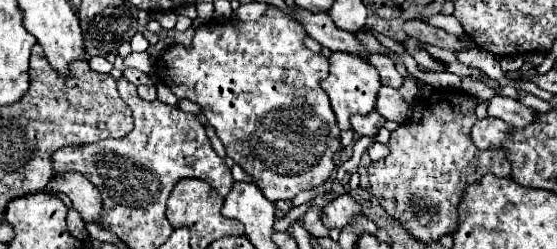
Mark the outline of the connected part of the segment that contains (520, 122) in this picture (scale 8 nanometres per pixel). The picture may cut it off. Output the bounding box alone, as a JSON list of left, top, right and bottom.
[473,96,535,126]

